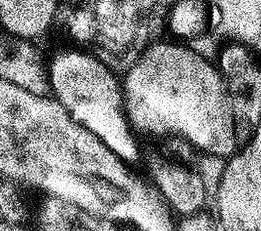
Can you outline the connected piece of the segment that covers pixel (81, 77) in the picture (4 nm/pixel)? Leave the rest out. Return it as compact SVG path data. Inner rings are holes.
M72 48L57 53L47 64L48 87L54 94L58 107L66 110L70 120L89 130L105 147L126 164L133 164L137 158L137 144L134 131L127 123L126 113L123 110L122 87L120 81L110 73L103 71L94 64L88 53L82 49Z

